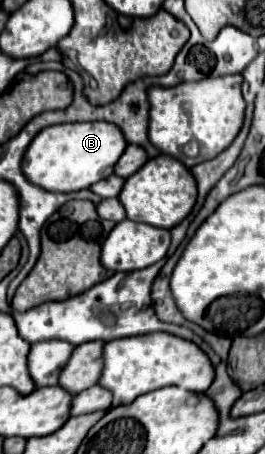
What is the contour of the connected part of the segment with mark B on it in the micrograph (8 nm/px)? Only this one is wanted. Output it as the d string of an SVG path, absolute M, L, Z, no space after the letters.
M63 123L51 125L35 135L23 157L23 173L41 189L53 193L73 193L89 189L95 181L107 179L113 173L117 159L123 155L127 141L121 129L113 123Z

